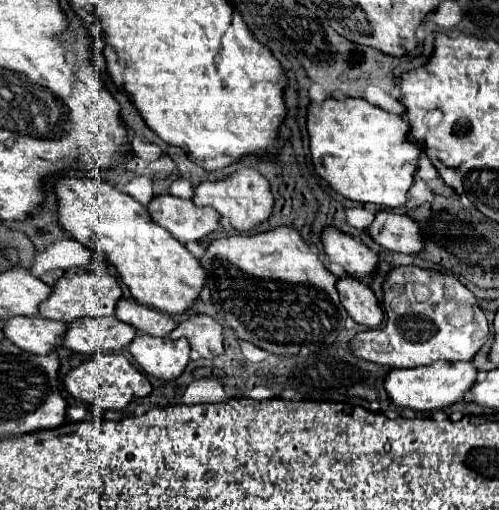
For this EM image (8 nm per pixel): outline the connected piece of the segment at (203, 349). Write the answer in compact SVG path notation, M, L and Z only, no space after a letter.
M191 313L183 323L179 323L179 327L169 335L169 339L187 339L193 351L197 351L203 359L211 359L223 353L225 329L209 315Z

